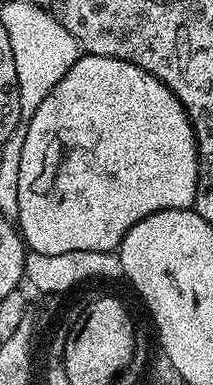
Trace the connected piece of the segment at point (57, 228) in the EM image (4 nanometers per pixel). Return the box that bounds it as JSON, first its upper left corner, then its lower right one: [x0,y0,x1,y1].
[16,53,197,256]

